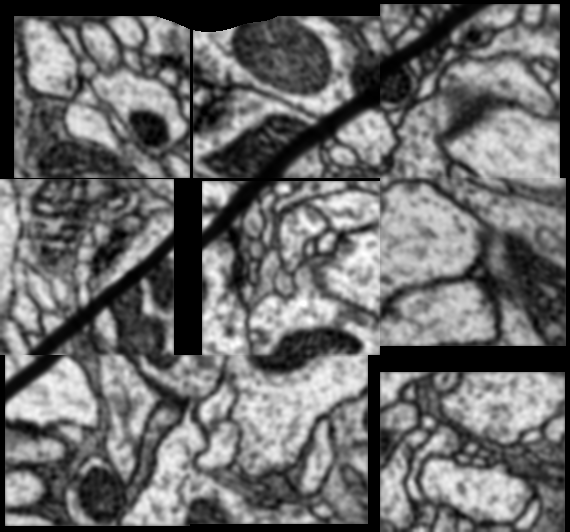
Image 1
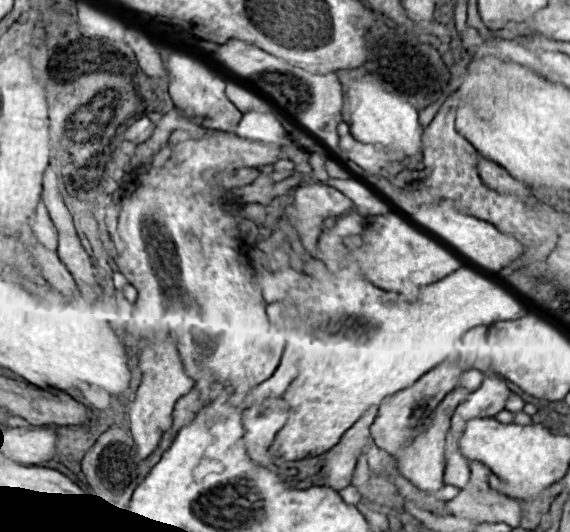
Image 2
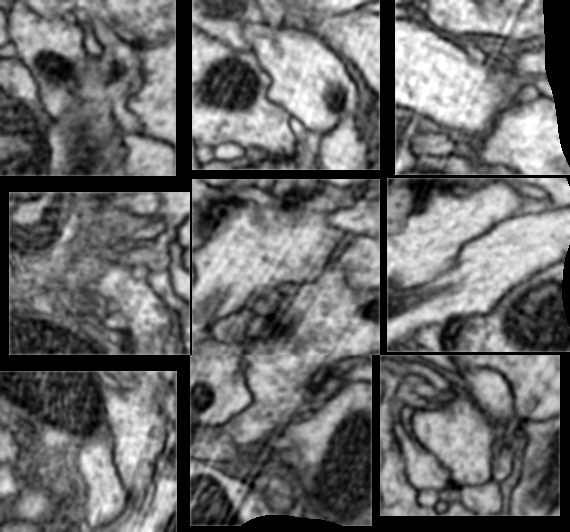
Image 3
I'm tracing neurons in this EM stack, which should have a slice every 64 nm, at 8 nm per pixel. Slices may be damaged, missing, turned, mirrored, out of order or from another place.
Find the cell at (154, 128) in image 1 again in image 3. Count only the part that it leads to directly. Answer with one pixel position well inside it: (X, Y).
(49, 46)

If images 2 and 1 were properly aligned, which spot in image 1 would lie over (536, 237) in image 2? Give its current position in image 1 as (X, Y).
(515, 225)

